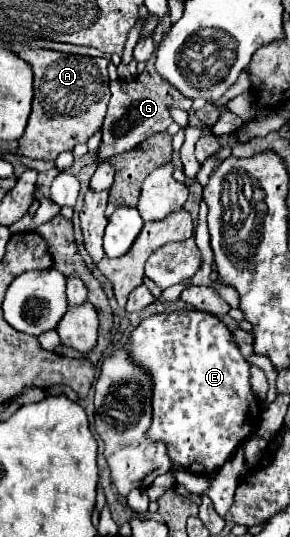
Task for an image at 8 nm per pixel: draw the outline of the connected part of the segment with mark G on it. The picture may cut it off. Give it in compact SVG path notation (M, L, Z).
M151 57L147 61L145 71L141 75L137 75L133 81L123 81L123 79L111 81L111 101L109 101L107 115L105 115L105 121L101 127L103 139L99 145L97 161L103 161L103 159L109 159L113 155L131 151L135 145L149 139L149 135L165 131L173 123L173 117L169 113L171 107L177 107L183 111L191 109L193 101L183 97L177 89L173 89L169 83L165 83L157 75L157 71L153 69L153 59L155 57Z

